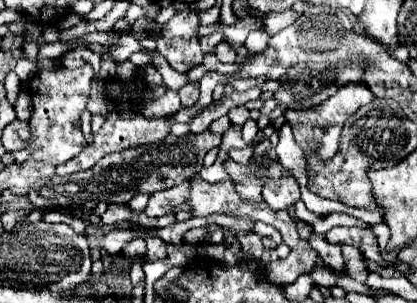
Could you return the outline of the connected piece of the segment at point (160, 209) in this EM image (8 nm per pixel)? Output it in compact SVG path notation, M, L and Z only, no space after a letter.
M184 181L182 185L176 185L176 187L172 187L172 189L152 193L152 197L150 197L148 207L146 207L144 213L146 213L148 217L168 215L174 207L178 207L180 203L184 203L186 191L188 191L188 181Z

